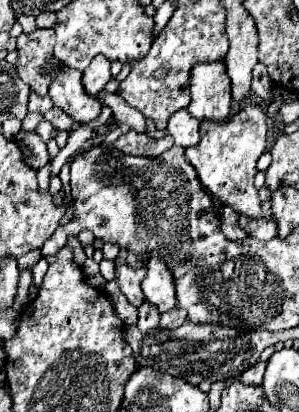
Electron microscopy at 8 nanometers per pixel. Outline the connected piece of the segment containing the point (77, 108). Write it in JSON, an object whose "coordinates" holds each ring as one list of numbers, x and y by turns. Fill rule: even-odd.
{"coordinates":[[48,60,44,64,42,72,46,74,46,70,54,70,50,90,48,90,50,98,54,100,54,106,62,108,78,124,88,124,98,118,102,104,100,104,100,100,96,100,84,92,80,70,72,70,66,64,58,66,52,60]]}

